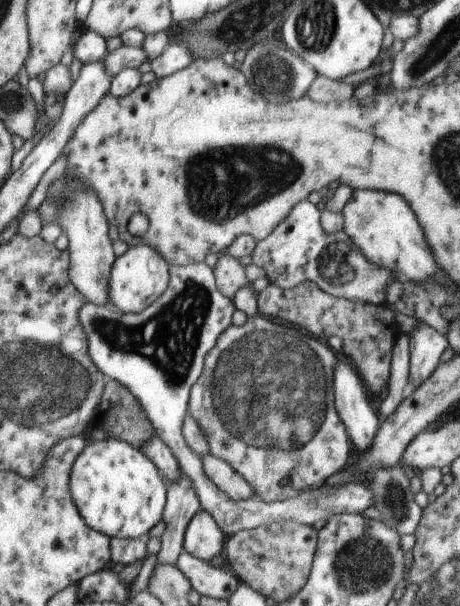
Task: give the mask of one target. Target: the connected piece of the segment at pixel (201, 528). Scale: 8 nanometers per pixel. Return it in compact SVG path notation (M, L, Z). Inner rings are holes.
M200 509L189 522L184 534L184 550L191 556L214 563L213 560L223 547L227 546L224 530L215 522L215 518Z

